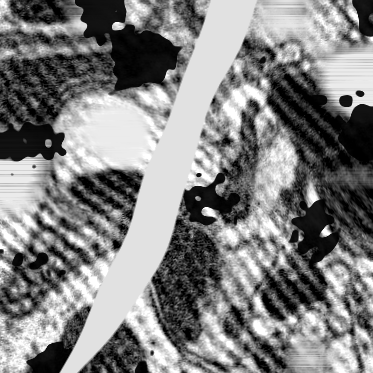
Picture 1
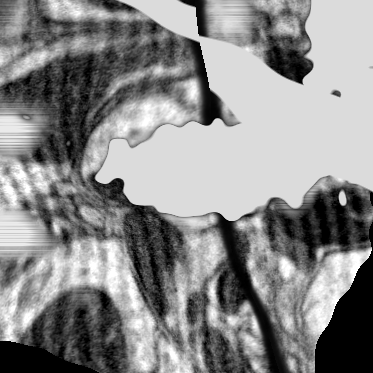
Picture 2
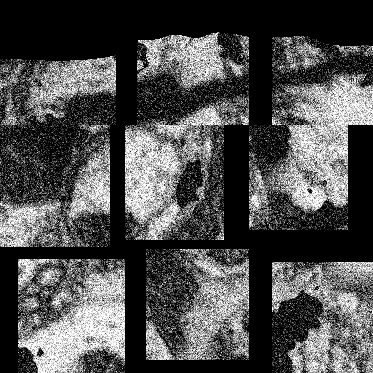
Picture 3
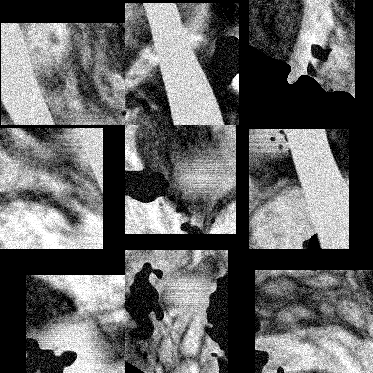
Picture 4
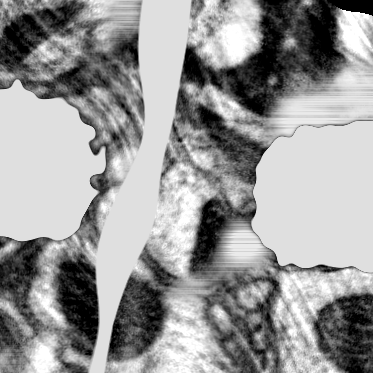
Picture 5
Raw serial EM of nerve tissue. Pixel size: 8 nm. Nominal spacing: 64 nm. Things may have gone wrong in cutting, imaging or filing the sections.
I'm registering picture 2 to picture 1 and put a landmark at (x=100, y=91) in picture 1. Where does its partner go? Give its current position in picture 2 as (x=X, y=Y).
(x=149, y=91)

